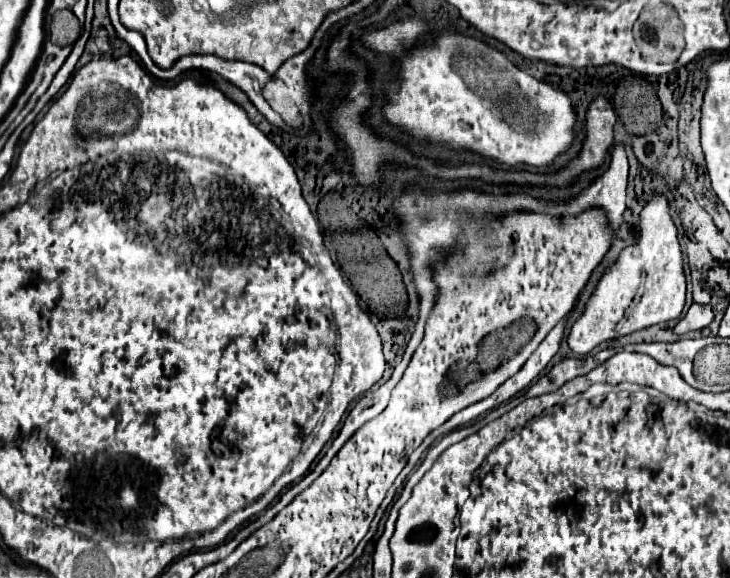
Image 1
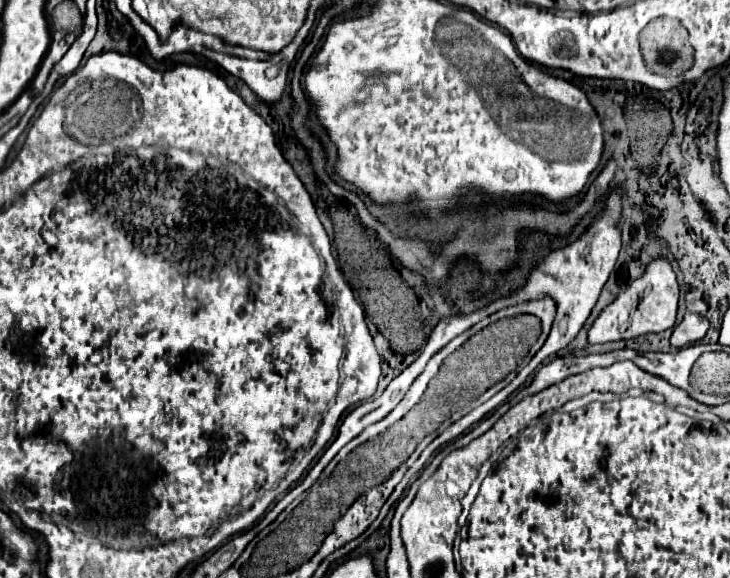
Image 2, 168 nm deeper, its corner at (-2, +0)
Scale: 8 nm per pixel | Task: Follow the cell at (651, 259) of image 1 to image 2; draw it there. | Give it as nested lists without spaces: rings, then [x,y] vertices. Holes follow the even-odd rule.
[[[665,258],[653,260],[647,272],[635,282],[629,282],[628,288],[624,288],[619,298],[599,314],[588,332],[588,341],[591,344],[603,344],[637,338],[649,332],[663,332],[675,324],[677,302],[679,302],[679,286],[675,272],[671,270]]]

